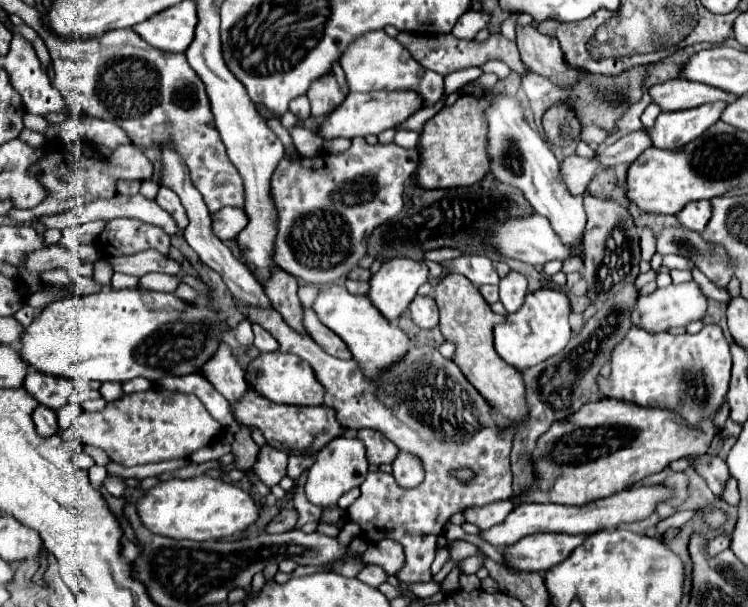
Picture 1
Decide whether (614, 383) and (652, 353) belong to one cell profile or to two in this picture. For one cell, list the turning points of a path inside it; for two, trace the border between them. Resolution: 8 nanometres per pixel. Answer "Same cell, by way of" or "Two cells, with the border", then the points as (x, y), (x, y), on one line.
Same cell, by way of (629, 376)

